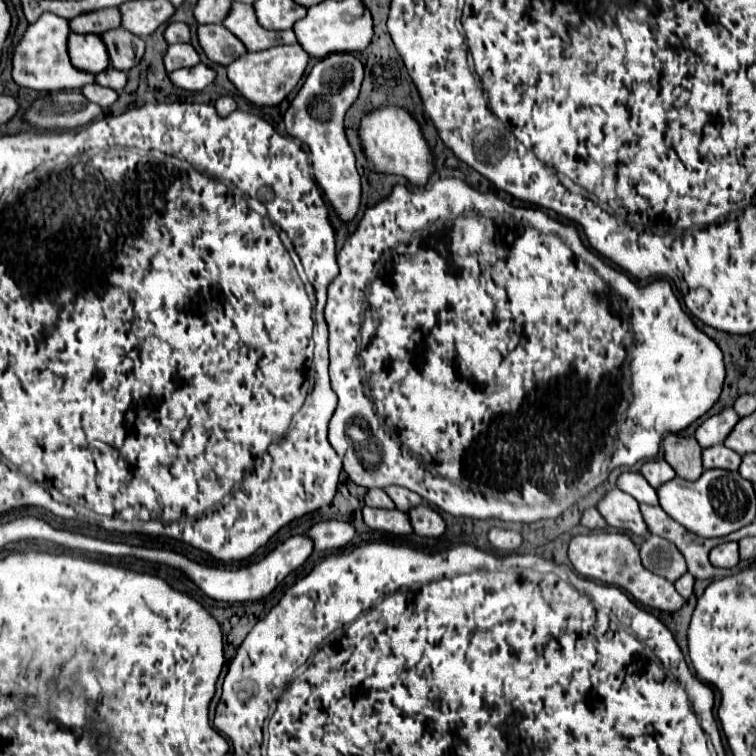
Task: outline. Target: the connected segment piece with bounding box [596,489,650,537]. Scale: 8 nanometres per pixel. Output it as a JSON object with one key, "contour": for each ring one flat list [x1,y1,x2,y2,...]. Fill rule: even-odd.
{"contour":[[620,489,608,491,596,509,612,529,632,533,638,537,650,535,648,525,644,525,644,517,640,515,640,503]]}

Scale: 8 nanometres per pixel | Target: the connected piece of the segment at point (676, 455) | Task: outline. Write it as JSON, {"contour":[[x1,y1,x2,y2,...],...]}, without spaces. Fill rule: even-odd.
{"contour":[[668,435,664,439,664,459,676,469,676,475,688,481,696,481,700,473,704,473,702,465,702,447,694,437,684,435]]}

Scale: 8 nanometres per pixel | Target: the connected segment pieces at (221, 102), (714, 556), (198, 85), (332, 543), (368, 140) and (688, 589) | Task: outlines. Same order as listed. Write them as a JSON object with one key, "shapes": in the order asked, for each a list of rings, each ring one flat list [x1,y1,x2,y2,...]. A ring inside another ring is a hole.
{"shapes":[[[224,95,224,97,220,97,218,101,216,101,216,109,218,109,218,115,230,115,232,111,236,111,238,109,238,105,236,105,236,101,232,99,232,97,228,97,228,95]],[[728,541,724,545,718,545,710,551,710,561,712,565,716,567,734,567,738,565,740,561,740,555,738,555,738,543,734,541]],[[198,63,190,69,178,69,174,73,170,73,170,79,176,87,180,89,188,89,188,91,202,91,204,87,208,87,210,83,214,83,216,79,216,71,210,69,204,63]],[[322,521,314,525,308,531,308,535,314,539,316,551,326,551,326,549,346,547,352,541,352,537,356,535,356,531,346,521]],[[384,107,380,111,374,111,370,115,366,115,362,119,360,125,360,139,366,151,366,157,374,163,378,173,396,173,390,175,390,179,395,184,409,185,409,182,414,187,424,187,428,181,428,175,432,173,432,153,420,133,418,123,410,117,408,111,400,109,400,107],[398,175,404,175,408,181]],[[684,573,684,575,674,583,674,587,676,587,676,591,678,591,684,599,688,599,688,597,692,595,692,591,694,591,694,577,692,577,690,573]]]}

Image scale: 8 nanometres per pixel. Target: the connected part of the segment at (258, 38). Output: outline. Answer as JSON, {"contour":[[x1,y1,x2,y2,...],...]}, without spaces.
{"contour":[[232,3,228,17,224,19,224,27,230,29,236,37,242,39,248,51,264,51,274,45,296,43,296,35,292,31,270,31,264,29,256,21,256,13,252,5]]}

